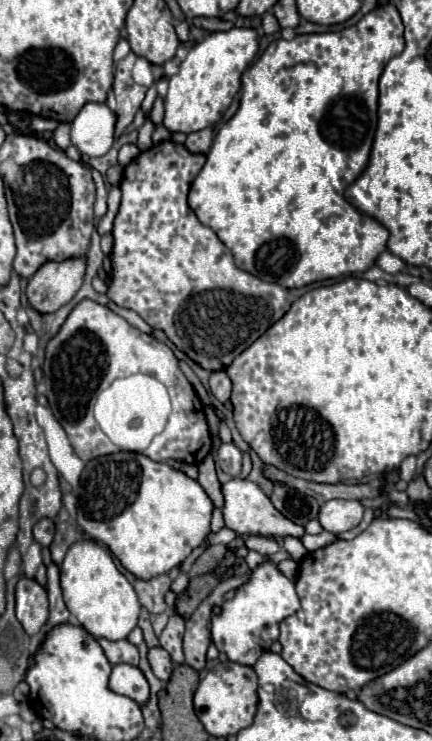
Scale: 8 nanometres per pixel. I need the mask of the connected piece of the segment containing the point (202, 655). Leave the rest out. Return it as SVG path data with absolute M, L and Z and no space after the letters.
M251 571L243 576L233 576L228 581L220 581L214 591L198 605L198 609L192 613L192 617L186 623L186 633L184 633L184 655L186 655L186 665L190 665L196 671L202 671L206 665L206 649L210 645L210 631L208 631L208 621L212 619L212 607L224 603L224 593L232 591L242 586L250 579Z

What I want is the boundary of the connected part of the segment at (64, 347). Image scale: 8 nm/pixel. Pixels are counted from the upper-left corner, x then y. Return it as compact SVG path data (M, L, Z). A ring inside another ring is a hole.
M84 299L72 309L60 331L46 345L42 373L54 417L66 429L76 455L84 461L112 453L112 449L104 449L104 435L98 429L92 409L98 393L106 389L108 383L132 373L152 375L166 385L172 399L172 413L166 423L166 427L170 427L170 443L164 445L156 439L150 443L146 455L154 461L180 459L198 465L210 451L212 439L206 417L202 413L202 405L194 393L194 387L178 369L178 359L174 357L174 353L164 343L132 327L124 317L116 315L106 305Z

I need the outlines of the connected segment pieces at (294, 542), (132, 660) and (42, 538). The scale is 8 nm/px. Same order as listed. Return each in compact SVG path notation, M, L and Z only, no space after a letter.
M286 537L286 539L282 541L282 545L284 545L284 549L288 551L288 555L290 555L296 563L300 563L300 561L304 559L306 547L302 545L302 541L298 541L298 539L294 539L294 537Z
M100 639L100 647L104 649L108 661L112 665L116 663L130 663L130 665L138 665L140 655L138 655L138 647L132 645L128 639L120 639L120 641L108 641L108 639Z
M40 519L36 525L34 525L34 539L48 547L52 543L52 537L54 537L54 523L52 519Z

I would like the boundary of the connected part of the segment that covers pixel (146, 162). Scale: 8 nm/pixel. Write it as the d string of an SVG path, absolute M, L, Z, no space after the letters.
M164 141L140 153L130 165L124 167L124 179L120 183L122 203L112 229L112 279L106 295L116 305L136 311L150 327L162 329L168 339L200 367L204 367L204 353L216 357L222 367L228 367L234 357L238 357L246 347L250 347L250 343L254 343L254 339L274 325L292 303L288 289L282 285L266 283L248 271L238 269L228 247L212 229L202 225L188 207L188 189L202 171L204 163L206 155L196 155L184 145Z

